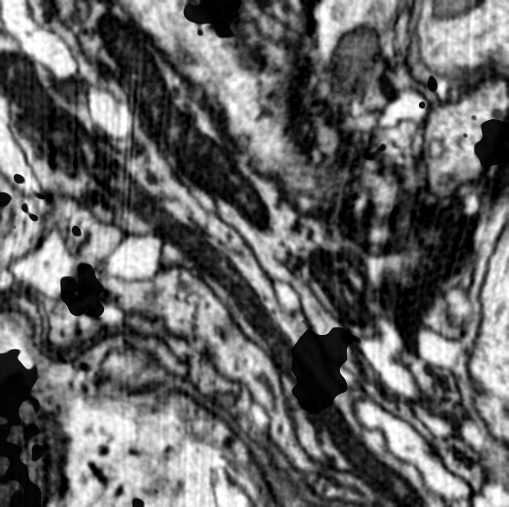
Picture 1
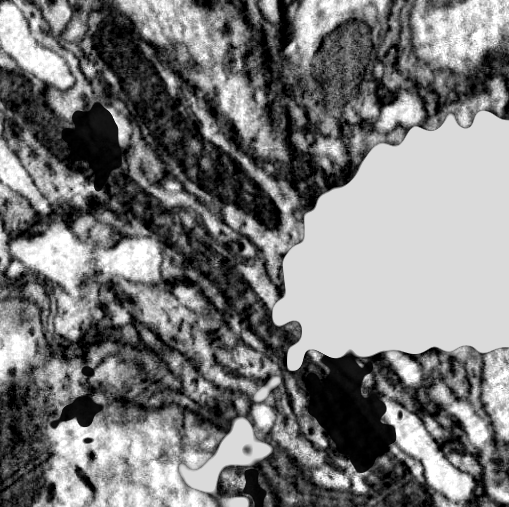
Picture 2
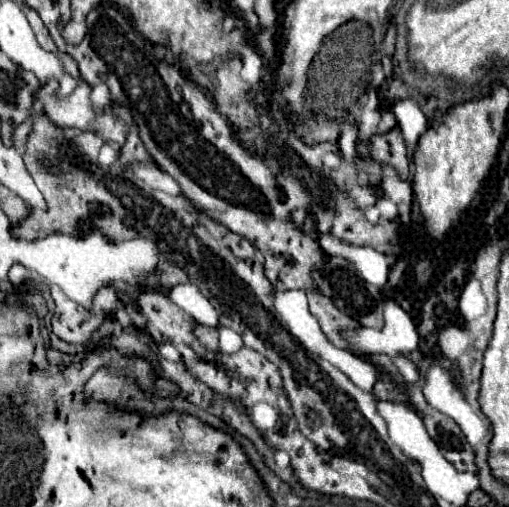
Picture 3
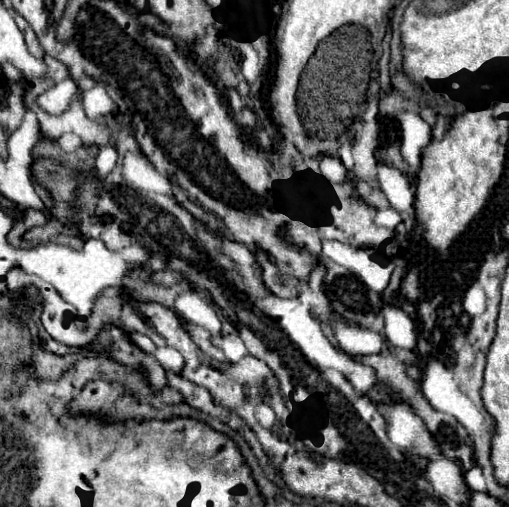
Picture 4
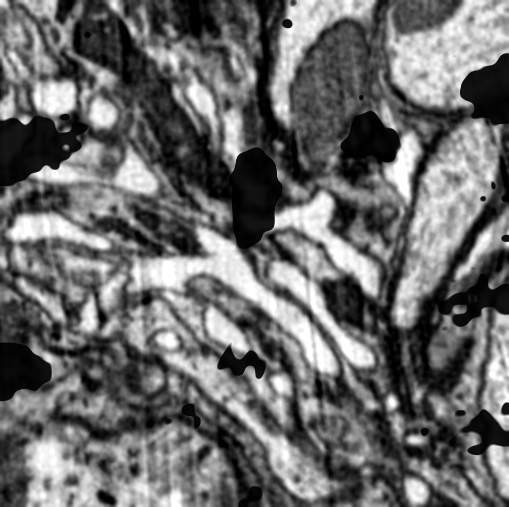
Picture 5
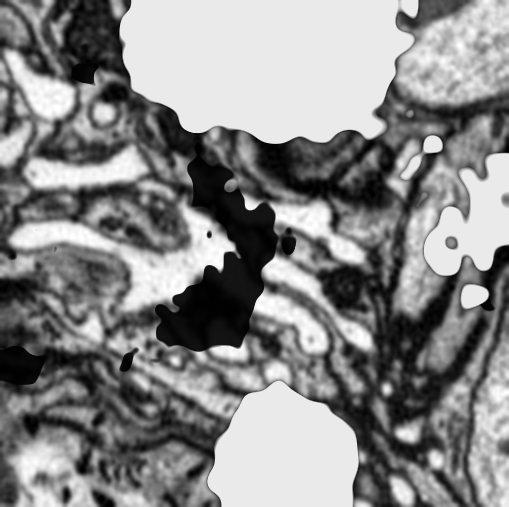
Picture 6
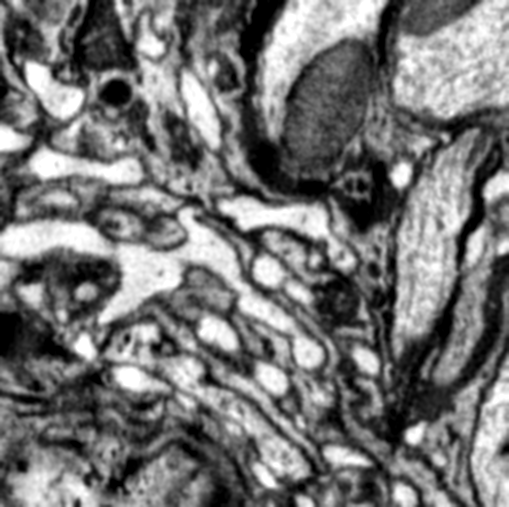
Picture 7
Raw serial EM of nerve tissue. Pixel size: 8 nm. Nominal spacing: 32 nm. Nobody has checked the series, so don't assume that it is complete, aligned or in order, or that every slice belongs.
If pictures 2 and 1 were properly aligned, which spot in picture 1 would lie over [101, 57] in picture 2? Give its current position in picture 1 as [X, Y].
[102, 44]

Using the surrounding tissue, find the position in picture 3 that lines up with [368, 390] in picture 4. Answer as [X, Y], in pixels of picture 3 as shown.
[369, 389]

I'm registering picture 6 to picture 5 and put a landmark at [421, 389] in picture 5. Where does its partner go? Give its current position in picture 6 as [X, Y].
[418, 377]

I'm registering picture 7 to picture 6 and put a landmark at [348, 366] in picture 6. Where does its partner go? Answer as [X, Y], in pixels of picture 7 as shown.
[349, 380]

